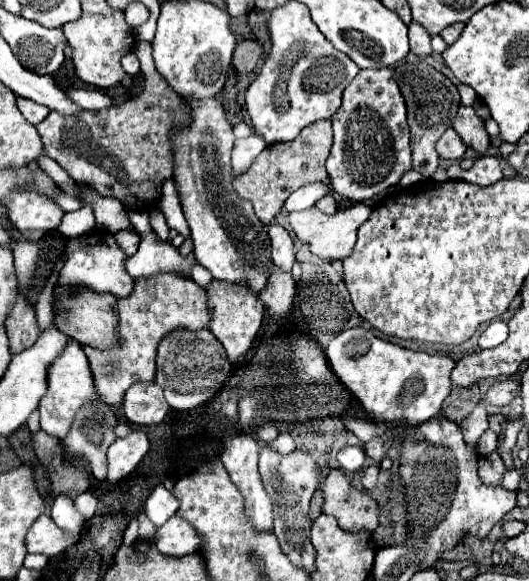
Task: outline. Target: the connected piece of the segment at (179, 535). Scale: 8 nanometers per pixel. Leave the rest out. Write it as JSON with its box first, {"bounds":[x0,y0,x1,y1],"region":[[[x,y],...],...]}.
{"bounds":[154,515,202,557],"region":[[[174,515],[170,521],[166,521],[162,527],[158,527],[154,545],[172,557],[182,557],[188,553],[196,553],[202,545],[202,539],[194,531],[192,525],[188,525],[182,517]]]}

